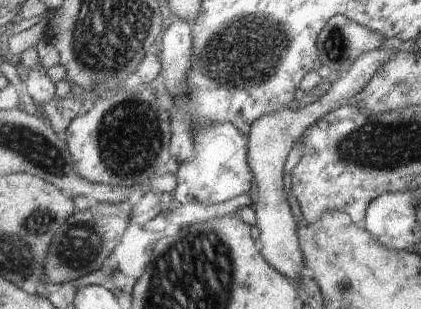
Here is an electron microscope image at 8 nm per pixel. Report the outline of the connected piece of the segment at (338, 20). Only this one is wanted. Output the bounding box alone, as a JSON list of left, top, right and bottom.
[319,16,386,73]

